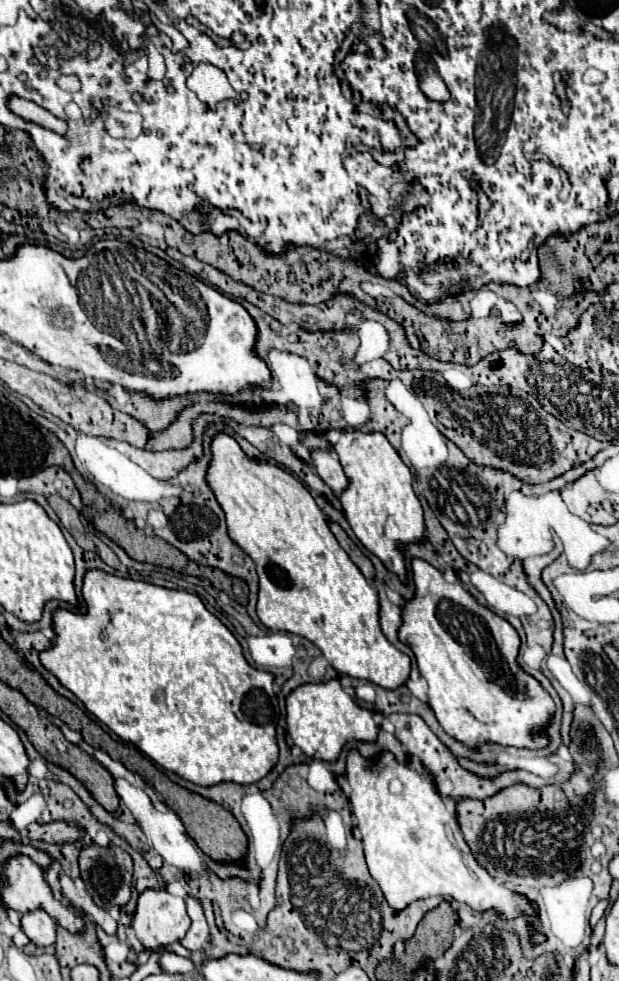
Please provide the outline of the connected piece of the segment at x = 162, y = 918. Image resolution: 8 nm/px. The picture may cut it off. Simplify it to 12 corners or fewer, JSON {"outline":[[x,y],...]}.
{"outline":[[146,889],[132,919],[144,950],[180,941],[190,929],[186,903],[166,889]]}

